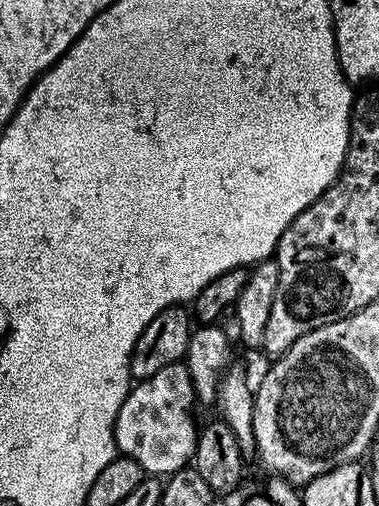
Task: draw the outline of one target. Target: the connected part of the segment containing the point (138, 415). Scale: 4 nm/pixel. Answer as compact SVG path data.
M184 363L163 366L163 370L151 374L151 378L136 381L125 396L123 406L119 406L119 414L113 423L118 453L139 462L139 466L148 475L158 478L168 478L175 470L186 467L192 461L199 431L199 424L193 421L193 404L193 383Z

